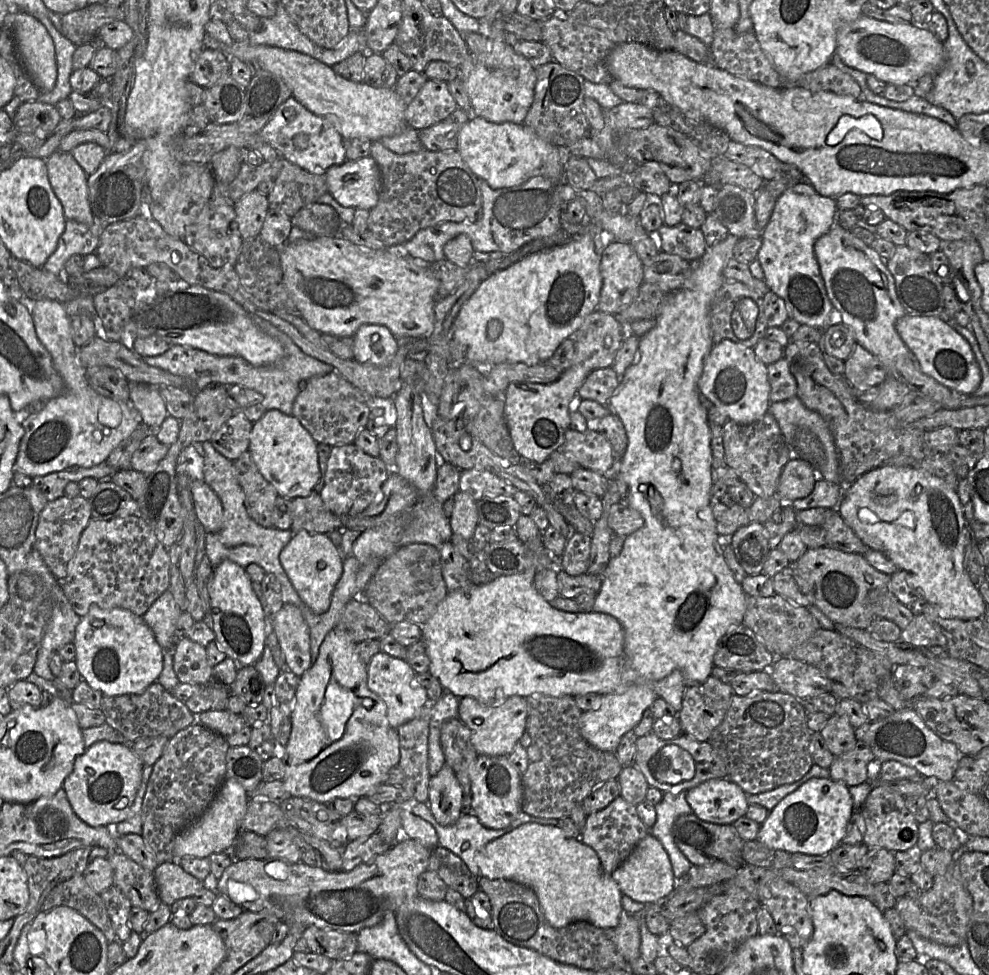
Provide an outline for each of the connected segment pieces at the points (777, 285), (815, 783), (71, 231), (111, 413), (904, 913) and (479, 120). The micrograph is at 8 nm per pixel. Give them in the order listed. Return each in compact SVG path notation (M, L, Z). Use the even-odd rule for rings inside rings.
M806 181L788 188L776 199L769 222L763 228L762 245L756 259L762 266L765 282L770 291L784 300L790 318L795 319L801 325L808 325L822 330L825 330L829 325L841 323L841 318L827 295L820 267L814 254L814 243L829 231L836 220L837 211L835 198L820 195Z
M812 778L769 812L761 824L756 841L789 854L826 855L842 843L853 811L852 798L846 785L831 778Z
M66 220L65 229L58 240L57 247L42 268L59 277L67 278L64 271L66 260L72 255L84 256L94 253L105 226L99 221L86 225L74 220Z
M39 299L31 309L36 335L50 353L53 366L63 382L62 392L45 401L39 414L30 414L22 421L24 435L20 440L14 471L31 478L63 471L72 466L93 467L105 462L109 454L141 426L139 414L130 402L98 394L86 379L78 347L72 339L71 319L63 304Z
M953 858L945 869L933 876L933 886L921 896L904 896L896 904L906 931L914 931L920 936L946 946L955 946L965 941L967 926L973 912L973 899L963 883L958 859Z
M471 117L460 129L456 150L467 167L480 179L487 182L492 189L509 188L526 182L539 174L539 168L546 161L554 146L541 139L532 128L511 122L493 123L482 117Z

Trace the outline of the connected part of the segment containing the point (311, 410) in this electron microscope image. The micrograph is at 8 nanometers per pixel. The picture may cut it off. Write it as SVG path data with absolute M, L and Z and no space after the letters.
M335 371L308 379L297 395L292 409L317 443L330 446L353 444L357 434L365 429L370 416L370 398L353 387Z

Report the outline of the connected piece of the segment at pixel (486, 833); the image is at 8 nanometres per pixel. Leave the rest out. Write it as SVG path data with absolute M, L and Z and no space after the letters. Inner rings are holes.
M414 802L411 805L411 812L414 815L419 816L432 824L432 826L435 828L438 835L438 846L444 847L450 850L451 852L453 852L454 854L456 854L457 856L459 856L476 878L483 877L483 876L480 873L480 869L475 860L475 856L477 852L482 847L484 847L487 843L505 835L506 833L512 831L518 826L526 823L537 823L541 825L558 826L557 819L538 818L538 817L530 816L522 811L518 813L517 817L512 821L512 823L507 828L503 828L503 829L486 828L479 822L478 818L475 815L470 816L470 815L464 815L464 814L463 815L461 814L460 818L453 825L450 825L450 826L440 825L434 818L427 803Z

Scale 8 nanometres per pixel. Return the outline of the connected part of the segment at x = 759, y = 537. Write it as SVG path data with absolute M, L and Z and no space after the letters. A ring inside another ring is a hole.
M749 523L740 527L724 544L730 544L735 557L747 575L762 573L770 548L761 523Z

